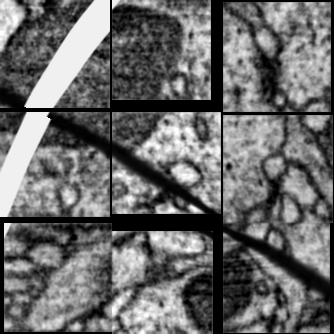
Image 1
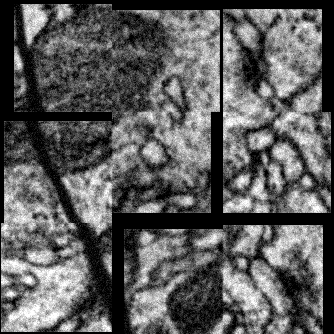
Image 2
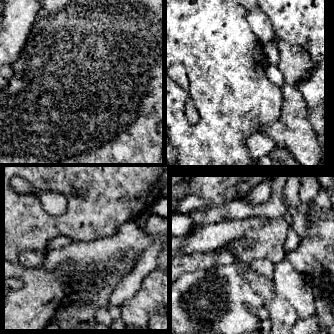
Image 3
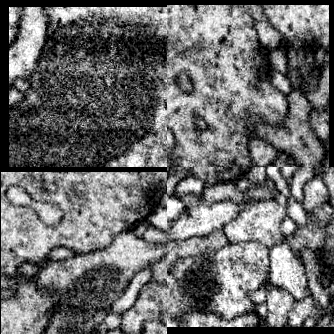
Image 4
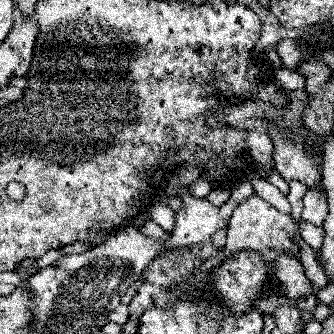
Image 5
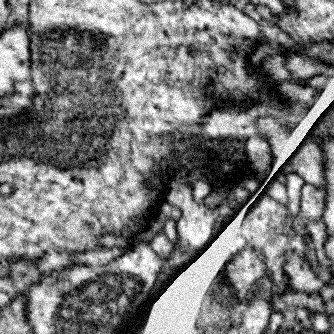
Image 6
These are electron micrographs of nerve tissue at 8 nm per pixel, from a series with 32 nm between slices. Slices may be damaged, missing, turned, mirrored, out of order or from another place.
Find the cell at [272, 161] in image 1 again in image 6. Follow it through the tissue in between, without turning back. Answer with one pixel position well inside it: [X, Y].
[258, 152]

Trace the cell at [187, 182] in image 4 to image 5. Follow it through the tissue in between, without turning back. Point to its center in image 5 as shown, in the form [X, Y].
[201, 188]

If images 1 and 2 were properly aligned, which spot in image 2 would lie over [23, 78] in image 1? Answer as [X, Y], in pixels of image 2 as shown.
[46, 78]

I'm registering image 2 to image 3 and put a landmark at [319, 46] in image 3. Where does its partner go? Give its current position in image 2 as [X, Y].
[311, 59]

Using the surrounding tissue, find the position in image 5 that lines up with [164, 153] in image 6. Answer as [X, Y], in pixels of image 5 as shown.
[164, 148]

